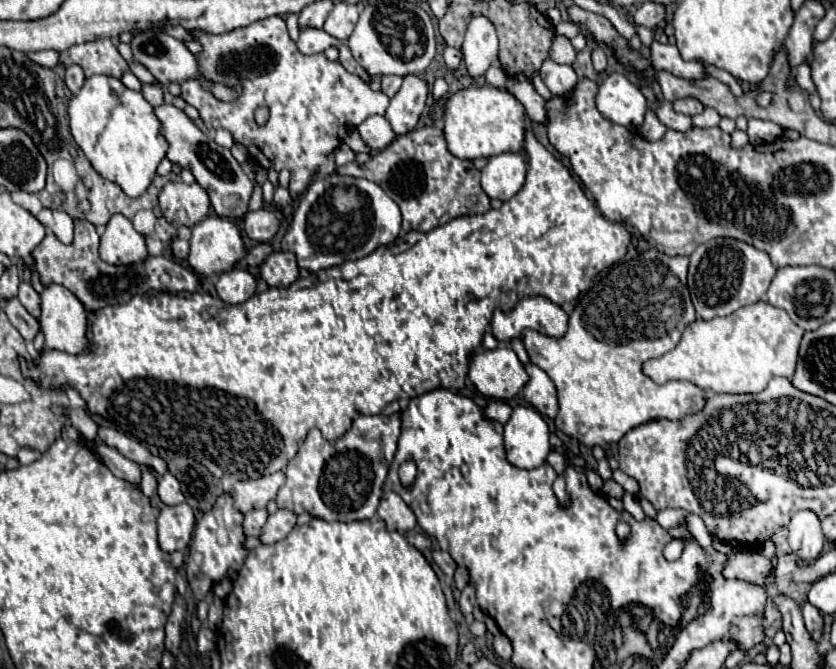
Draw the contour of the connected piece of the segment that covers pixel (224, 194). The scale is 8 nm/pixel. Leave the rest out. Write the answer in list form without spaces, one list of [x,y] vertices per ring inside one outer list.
[[[161,104],[159,108],[155,108],[155,114],[163,124],[163,134],[167,136],[167,142],[171,144],[171,148],[167,150],[167,158],[171,162],[177,162],[181,168],[191,170],[197,184],[201,184],[201,188],[207,190],[211,198],[211,206],[217,212],[217,216],[229,220],[243,218],[247,212],[247,202],[251,198],[253,182],[243,172],[241,164],[233,158],[233,154],[227,148],[219,146],[215,140],[211,140],[207,134],[203,134],[193,124],[193,120],[187,118],[185,112],[175,108],[173,104]]]

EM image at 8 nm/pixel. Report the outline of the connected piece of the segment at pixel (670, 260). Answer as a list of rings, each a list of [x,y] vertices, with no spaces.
[[[651,248],[645,254],[639,254],[639,258],[635,260],[613,266],[605,278],[593,284],[579,298],[575,310],[569,316],[569,330],[563,338],[547,338],[531,330],[523,332],[523,344],[531,362],[545,370],[557,388],[559,414],[555,418],[555,424],[567,436],[577,438],[589,448],[607,448],[611,442],[619,442],[629,430],[641,424],[653,420],[679,422],[683,416],[703,410],[707,392],[697,384],[667,382],[661,386],[643,374],[643,362],[659,358],[665,352],[673,350],[681,342],[685,328],[697,318],[687,290],[687,266],[687,256],[667,256]]]

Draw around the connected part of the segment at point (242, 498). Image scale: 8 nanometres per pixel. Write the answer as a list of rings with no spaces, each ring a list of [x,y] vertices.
[[[275,472],[275,474],[269,474],[269,476],[261,476],[257,480],[237,482],[231,488],[233,506],[241,514],[247,514],[253,508],[265,508],[265,504],[275,498],[283,480],[285,480],[283,472]]]

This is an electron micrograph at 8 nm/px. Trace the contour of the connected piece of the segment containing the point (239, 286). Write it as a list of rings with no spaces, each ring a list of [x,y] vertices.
[[[247,270],[223,272],[215,284],[217,294],[227,304],[243,304],[255,294],[255,278]]]

